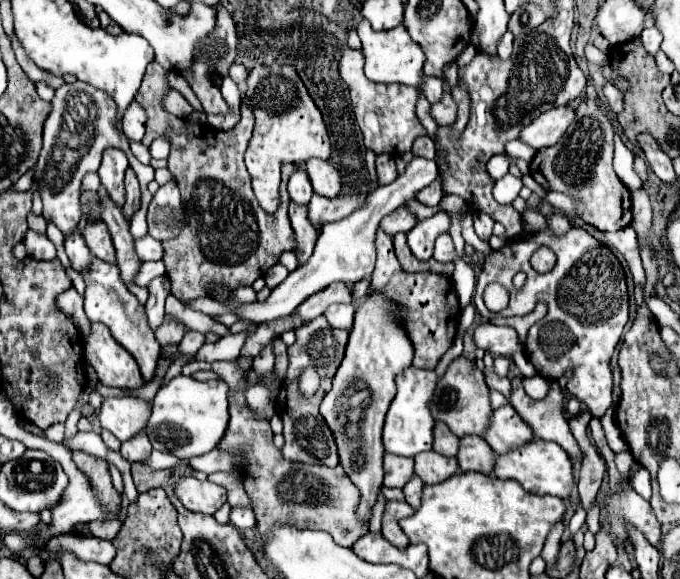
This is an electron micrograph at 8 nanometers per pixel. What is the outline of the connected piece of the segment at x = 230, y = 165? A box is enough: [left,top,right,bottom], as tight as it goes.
[135,62,297,304]

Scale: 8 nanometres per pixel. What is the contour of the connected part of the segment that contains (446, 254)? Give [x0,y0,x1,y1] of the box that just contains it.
[433,234,455,262]

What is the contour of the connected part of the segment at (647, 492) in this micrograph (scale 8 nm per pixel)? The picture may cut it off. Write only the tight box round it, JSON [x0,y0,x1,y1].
[633,472,651,500]

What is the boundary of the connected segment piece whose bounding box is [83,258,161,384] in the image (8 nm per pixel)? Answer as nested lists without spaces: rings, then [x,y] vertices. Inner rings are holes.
[[[93,258],[89,264],[89,270],[83,274],[85,280],[85,314],[91,322],[103,322],[113,338],[135,358],[135,362],[139,364],[141,376],[145,380],[145,384],[149,384],[155,376],[155,368],[157,368],[157,360],[161,354],[161,348],[151,332],[151,328],[147,326],[147,316],[143,306],[139,306],[137,298],[125,288],[123,280],[119,278],[117,266],[103,262],[99,258]]]

